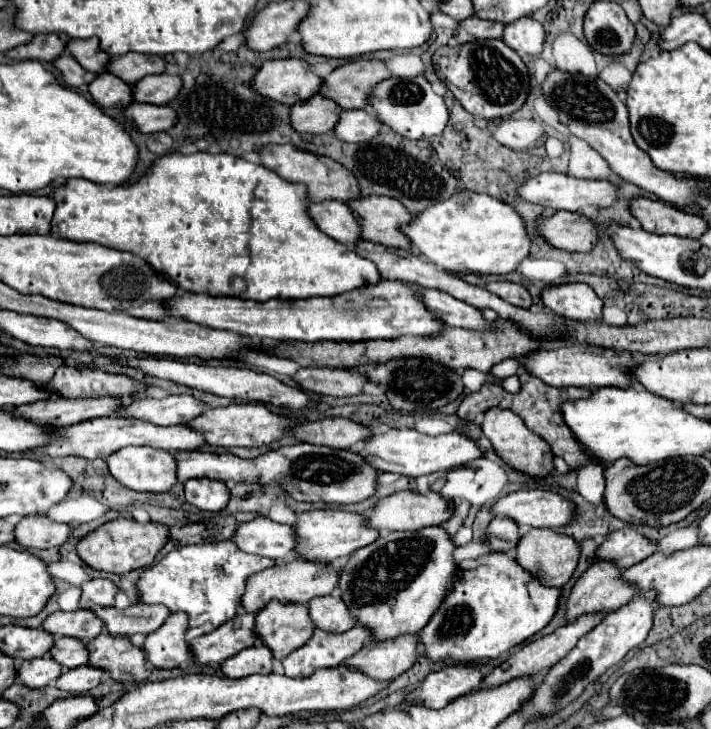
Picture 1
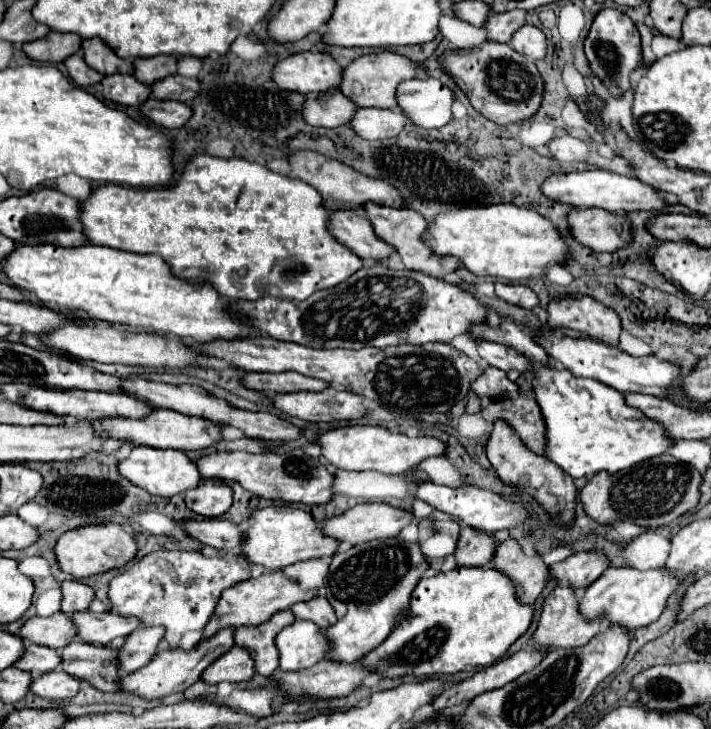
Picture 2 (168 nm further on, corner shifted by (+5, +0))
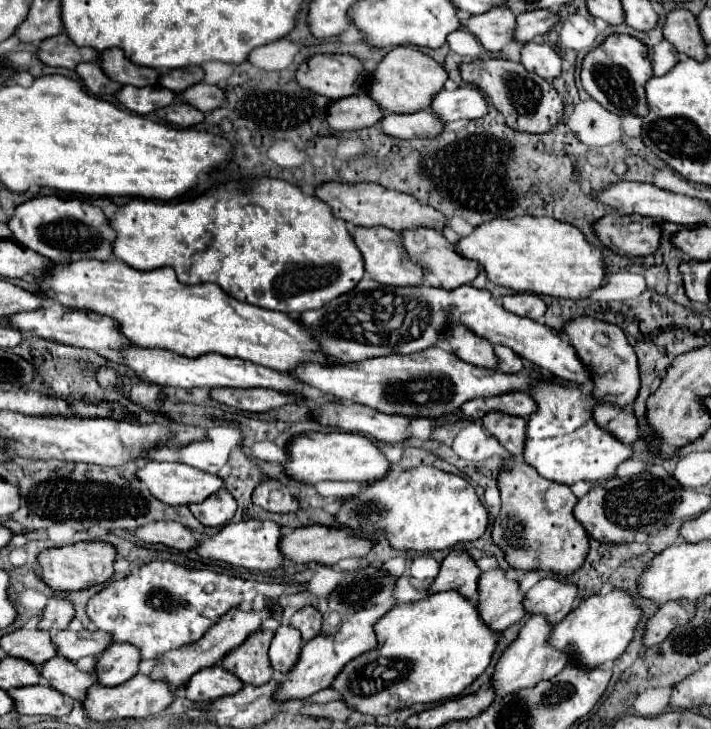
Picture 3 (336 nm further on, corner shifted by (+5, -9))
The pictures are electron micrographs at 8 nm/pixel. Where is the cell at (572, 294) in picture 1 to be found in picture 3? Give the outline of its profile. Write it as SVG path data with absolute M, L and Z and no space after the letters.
M589 316L569 322L565 326L565 334L569 336L581 362L587 366L587 370L591 370L591 380L595 386L591 394L597 398L597 402L611 406L631 406L639 392L639 370L637 356L625 334L617 326Z

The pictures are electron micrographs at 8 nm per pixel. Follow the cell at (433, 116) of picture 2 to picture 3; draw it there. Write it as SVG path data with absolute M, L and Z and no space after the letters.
M461 86L457 90L441 90L433 98L431 112L445 124L461 118L481 118L489 112L483 92L475 86Z

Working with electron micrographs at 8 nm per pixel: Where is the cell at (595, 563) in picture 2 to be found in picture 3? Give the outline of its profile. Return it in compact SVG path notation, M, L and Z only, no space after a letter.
M555 578L539 580L527 594L523 608L527 614L541 614L551 624L561 622L577 602L577 588Z

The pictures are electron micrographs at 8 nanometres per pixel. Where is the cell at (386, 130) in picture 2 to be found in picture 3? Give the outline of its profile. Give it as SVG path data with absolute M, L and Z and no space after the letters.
M431 112L413 114L387 114L381 120L381 130L395 138L437 138L445 124Z

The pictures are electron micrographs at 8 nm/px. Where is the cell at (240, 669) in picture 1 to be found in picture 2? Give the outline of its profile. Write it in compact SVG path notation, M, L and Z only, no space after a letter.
M241 647L229 649L225 655L221 655L215 663L211 663L203 671L203 675L201 675L203 681L207 681L207 683L221 683L221 681L245 683L245 681L251 681L251 677L255 675L255 661L245 651L247 649L241 649Z

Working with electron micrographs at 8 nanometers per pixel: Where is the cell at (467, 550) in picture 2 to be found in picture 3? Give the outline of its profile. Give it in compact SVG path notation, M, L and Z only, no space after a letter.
M453 550L445 556L441 562L441 572L429 586L429 594L445 592L445 590L457 590L467 600L477 598L477 580L481 570L477 568L475 560L461 550Z

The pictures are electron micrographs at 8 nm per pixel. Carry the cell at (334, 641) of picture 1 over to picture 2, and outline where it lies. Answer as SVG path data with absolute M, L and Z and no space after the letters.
M295 621L293 625L285 627L277 635L275 643L281 655L279 667L283 671L309 669L311 665L325 659L331 649L325 631L311 621Z

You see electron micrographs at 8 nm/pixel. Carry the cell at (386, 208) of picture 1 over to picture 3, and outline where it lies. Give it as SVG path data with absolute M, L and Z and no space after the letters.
M415 228L415 230L401 232L401 236L403 236L403 244L405 244L409 258L423 266L425 276L427 276L425 278L427 286L435 286L435 288L443 288L443 290L455 290L463 284L471 284L475 280L475 276L479 274L479 264L475 260L463 258L463 254L459 254L455 250L455 244L451 244L439 230Z

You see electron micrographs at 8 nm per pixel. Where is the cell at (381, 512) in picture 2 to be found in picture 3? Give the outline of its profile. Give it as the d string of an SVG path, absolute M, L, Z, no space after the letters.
M303 526L303 528L295 528L289 534L281 536L279 542L279 550L283 554L285 560L297 562L297 564L307 564L307 562L317 562L317 564L325 564L325 566L333 566L343 558L361 558L371 550L371 542L369 540L361 540L351 536L347 530L337 530L337 528L327 528L327 526Z

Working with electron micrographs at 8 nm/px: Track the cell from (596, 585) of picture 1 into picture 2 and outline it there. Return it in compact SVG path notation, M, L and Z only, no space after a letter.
M557 585L545 599L543 603L543 613L537 625L537 631L533 633L533 647L541 649L541 647L583 647L585 643L589 643L597 633L601 633L607 625L607 617L605 613L601 613L595 619L583 617L579 611L579 599L577 599L577 591L571 589L569 585Z

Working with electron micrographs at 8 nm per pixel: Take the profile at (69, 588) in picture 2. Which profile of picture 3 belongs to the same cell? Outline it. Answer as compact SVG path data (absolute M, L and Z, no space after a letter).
M49 598L43 616L39 618L37 628L39 630L47 630L47 632L57 632L67 628L67 624L73 618L73 604L65 598Z

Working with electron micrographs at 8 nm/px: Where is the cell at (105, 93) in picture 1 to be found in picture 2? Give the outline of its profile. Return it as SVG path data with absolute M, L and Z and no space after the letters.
M109 75L103 77L103 97L117 105L141 105L151 97L151 87L137 81L133 75Z

